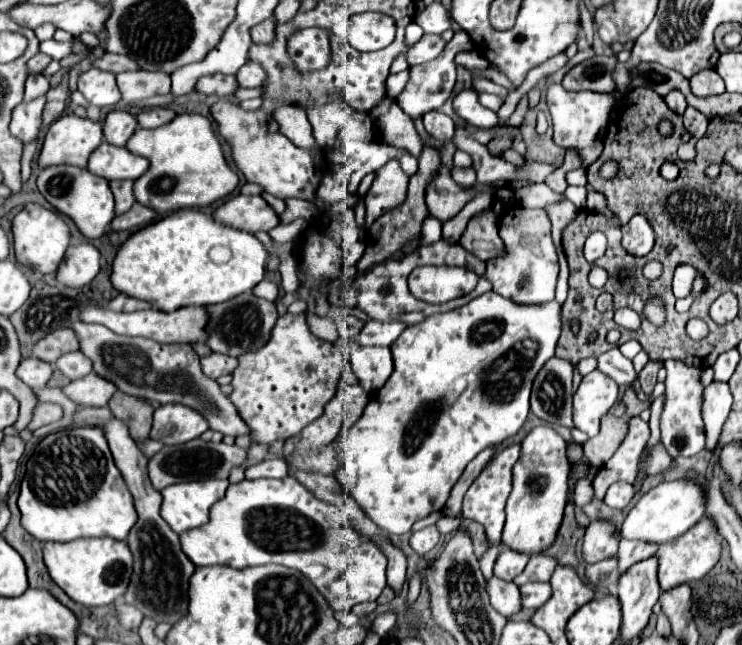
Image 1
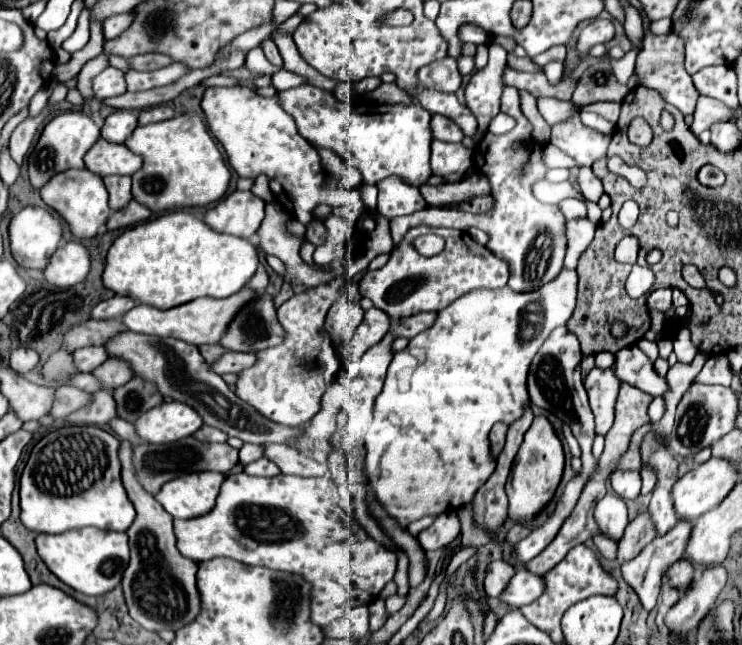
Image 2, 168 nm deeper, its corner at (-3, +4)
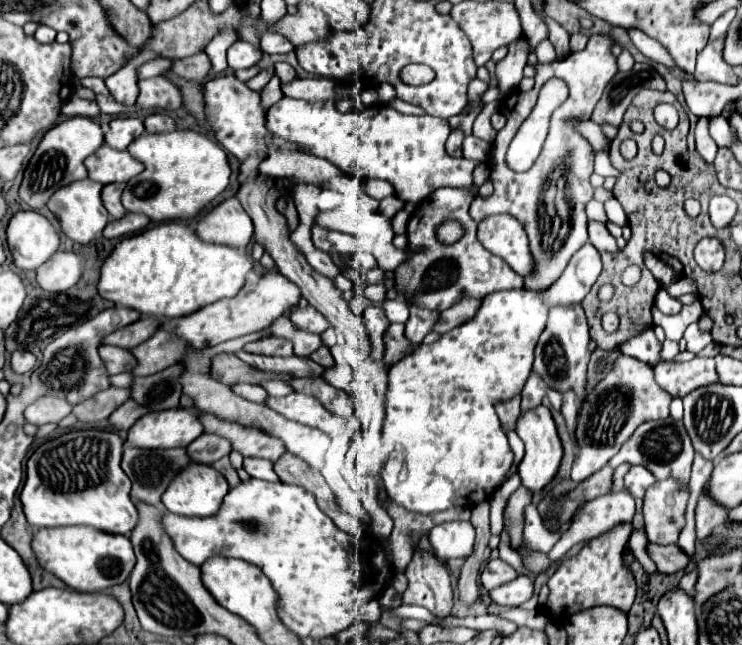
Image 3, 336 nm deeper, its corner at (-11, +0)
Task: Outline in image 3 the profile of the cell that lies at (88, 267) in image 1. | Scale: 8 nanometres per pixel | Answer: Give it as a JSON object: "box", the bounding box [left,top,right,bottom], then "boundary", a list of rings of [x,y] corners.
{"box":[37,252,83,292],"boundary":[[[55,252],[51,260],[37,268],[37,284],[47,292],[65,292],[77,284],[83,260],[75,252]]]}

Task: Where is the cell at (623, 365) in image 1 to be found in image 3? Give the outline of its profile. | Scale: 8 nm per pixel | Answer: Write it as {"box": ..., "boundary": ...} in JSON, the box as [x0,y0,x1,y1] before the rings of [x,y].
{"box":[655,356,717,396],"boundary":[[[697,356],[691,362],[661,362],[655,366],[655,380],[671,396],[687,396],[703,384],[717,382],[715,360],[707,356]]]}

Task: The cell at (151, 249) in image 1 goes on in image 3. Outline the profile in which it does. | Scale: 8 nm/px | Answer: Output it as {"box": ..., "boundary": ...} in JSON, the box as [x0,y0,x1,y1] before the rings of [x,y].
{"box":[97,222,253,318],"boundary":[[[165,222],[115,244],[101,266],[97,292],[105,300],[135,308],[145,316],[179,318],[221,298],[235,296],[243,288],[251,268],[253,260],[245,252],[201,242],[193,228]]]}

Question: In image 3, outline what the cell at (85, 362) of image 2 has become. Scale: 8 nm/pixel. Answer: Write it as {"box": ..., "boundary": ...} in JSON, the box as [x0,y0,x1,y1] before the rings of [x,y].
{"box":[99,346,137,374],"boundary":[[[101,346],[99,354],[105,360],[107,370],[111,374],[131,372],[135,368],[135,364],[137,364],[137,360],[131,354],[131,350],[125,350],[125,348],[119,348],[119,346]]]}

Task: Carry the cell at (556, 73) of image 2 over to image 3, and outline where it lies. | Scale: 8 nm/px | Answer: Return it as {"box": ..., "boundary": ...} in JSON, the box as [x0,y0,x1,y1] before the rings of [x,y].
{"box":[539,14,569,58],"boundary":[[[539,14],[545,22],[547,22],[547,26],[549,26],[549,40],[551,40],[551,44],[553,44],[553,48],[555,48],[555,52],[557,52],[557,58],[563,58],[563,56],[567,56],[569,54],[569,32],[565,30],[565,28],[561,28],[553,18],[549,18],[549,16],[543,16],[543,14]]]}

